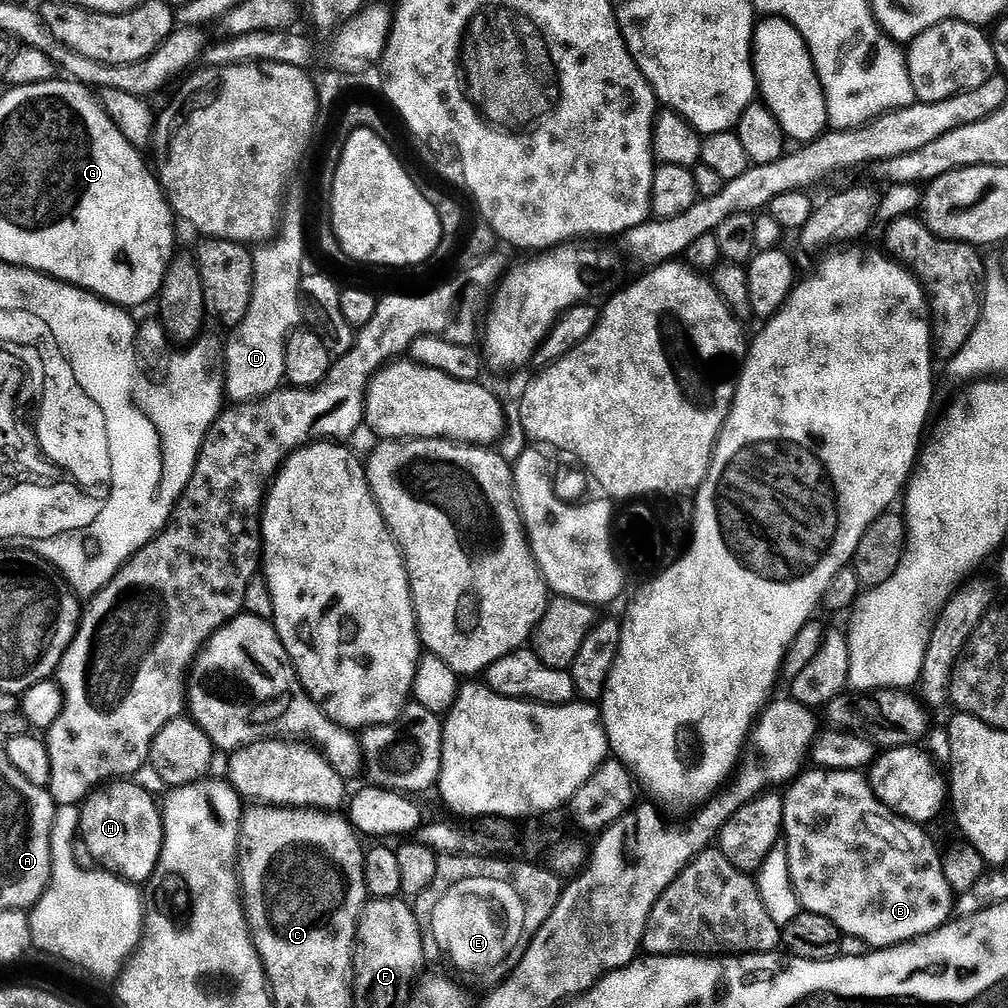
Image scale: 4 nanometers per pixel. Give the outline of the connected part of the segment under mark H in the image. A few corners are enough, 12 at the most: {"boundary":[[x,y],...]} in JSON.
{"boundary":[[120,778],[80,808],[103,871],[147,885],[164,845],[161,805]]}

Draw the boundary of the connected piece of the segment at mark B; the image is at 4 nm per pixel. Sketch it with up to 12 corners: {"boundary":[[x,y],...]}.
{"boundary":[[863,771],[783,793],[803,911],[872,950],[929,936],[954,893],[925,829]]}

